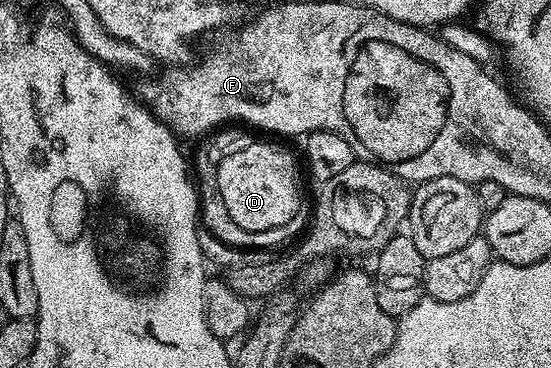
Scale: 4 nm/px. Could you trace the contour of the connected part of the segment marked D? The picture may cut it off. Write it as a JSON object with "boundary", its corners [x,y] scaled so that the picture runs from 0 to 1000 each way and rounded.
{"boundary":[[[450,391],[432,402],[408,418],[392,451],[396,516],[403,516],[403,549],[410,549],[417,592],[448,630],[486,630],[526,603],[546,573],[537,446],[528,418],[501,391]]]}

